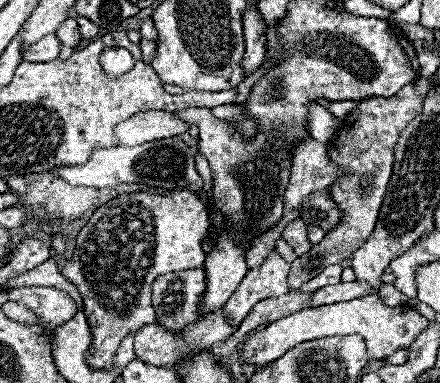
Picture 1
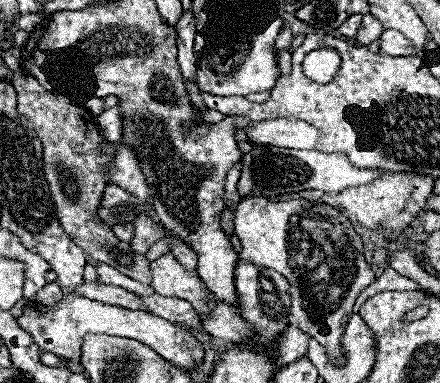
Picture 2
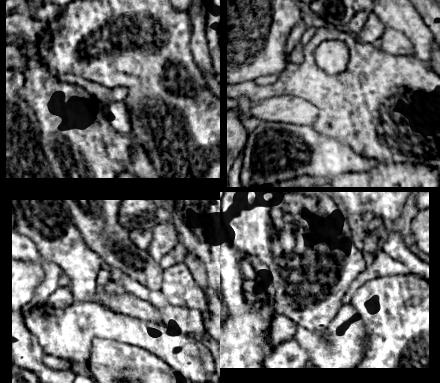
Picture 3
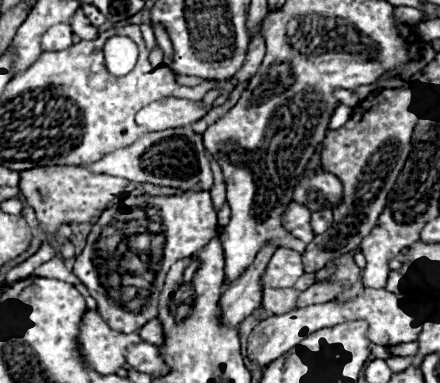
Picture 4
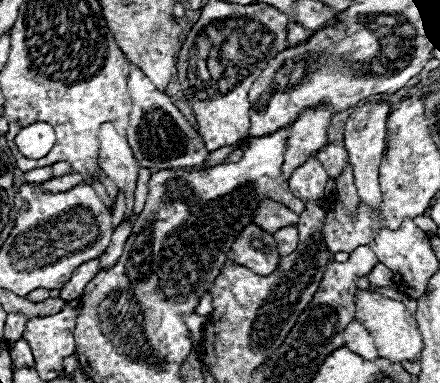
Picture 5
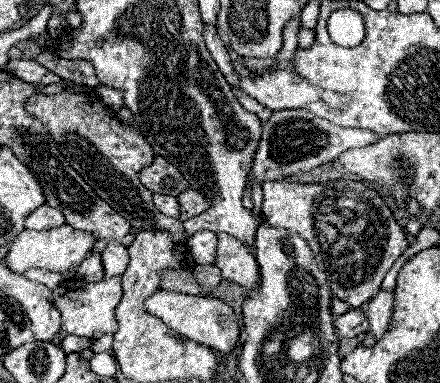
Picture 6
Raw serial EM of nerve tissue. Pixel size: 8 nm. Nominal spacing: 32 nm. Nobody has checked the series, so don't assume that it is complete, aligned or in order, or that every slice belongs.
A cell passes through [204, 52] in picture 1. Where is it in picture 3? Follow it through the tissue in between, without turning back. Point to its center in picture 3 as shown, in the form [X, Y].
[248, 26]

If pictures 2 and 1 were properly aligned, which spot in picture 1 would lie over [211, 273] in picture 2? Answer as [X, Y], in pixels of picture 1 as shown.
[232, 275]

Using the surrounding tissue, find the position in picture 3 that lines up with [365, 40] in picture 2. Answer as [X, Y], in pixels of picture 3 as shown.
[370, 39]

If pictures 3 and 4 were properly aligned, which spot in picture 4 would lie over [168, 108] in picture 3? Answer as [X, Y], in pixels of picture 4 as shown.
[290, 106]

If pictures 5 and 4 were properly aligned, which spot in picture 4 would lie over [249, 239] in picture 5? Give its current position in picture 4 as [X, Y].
[304, 189]

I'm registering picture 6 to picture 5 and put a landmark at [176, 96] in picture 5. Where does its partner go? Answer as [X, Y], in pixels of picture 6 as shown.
[331, 168]

